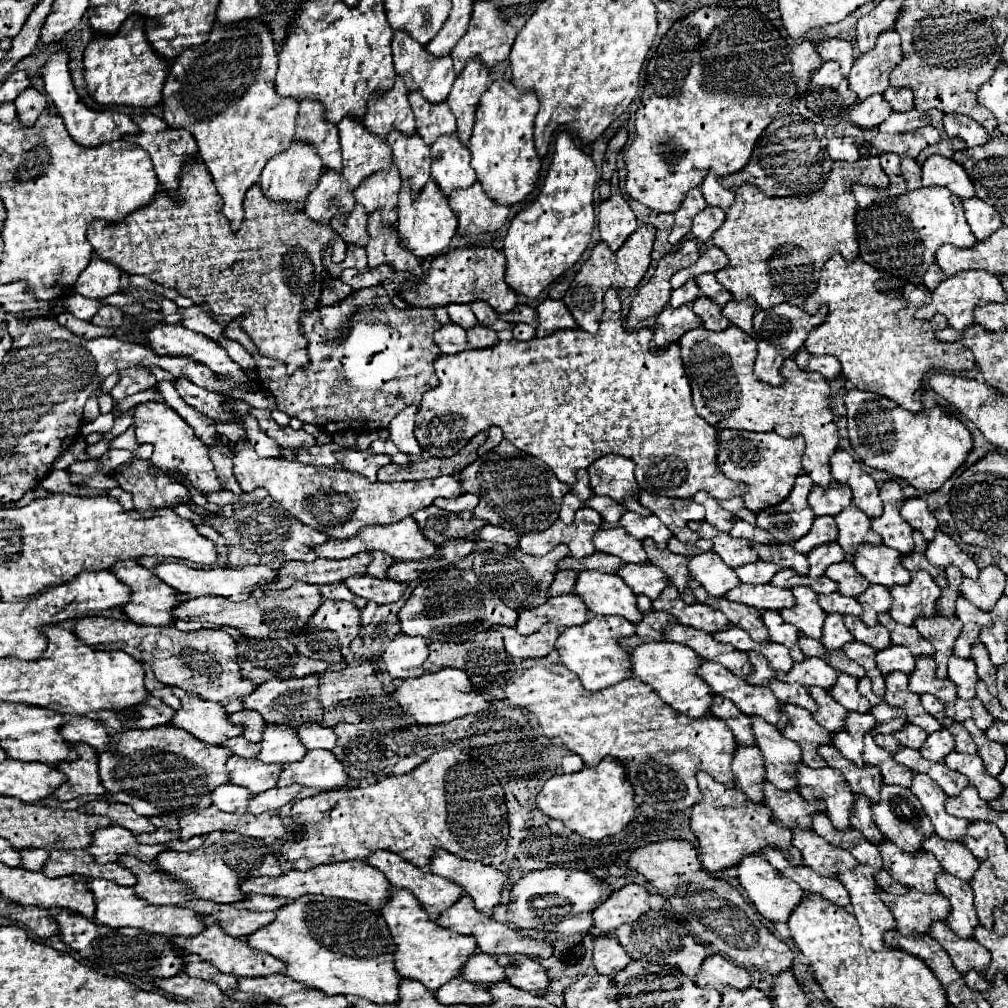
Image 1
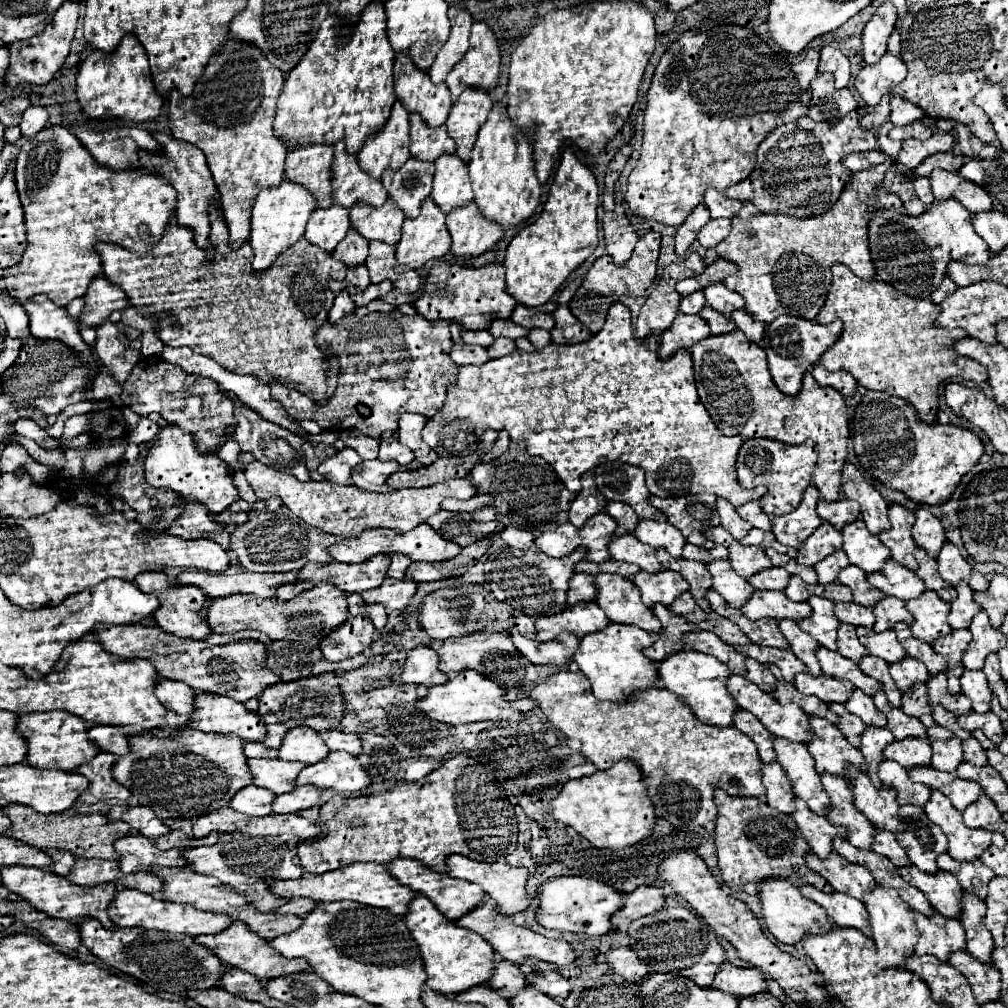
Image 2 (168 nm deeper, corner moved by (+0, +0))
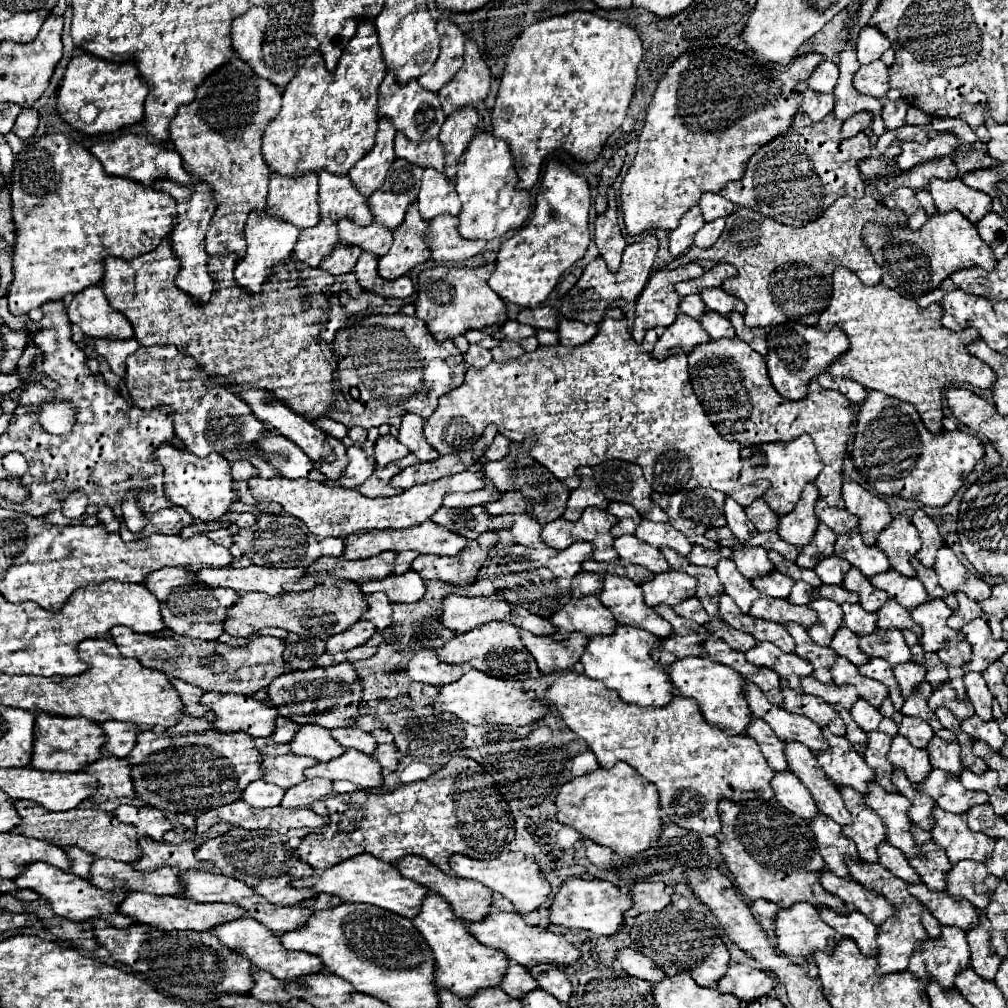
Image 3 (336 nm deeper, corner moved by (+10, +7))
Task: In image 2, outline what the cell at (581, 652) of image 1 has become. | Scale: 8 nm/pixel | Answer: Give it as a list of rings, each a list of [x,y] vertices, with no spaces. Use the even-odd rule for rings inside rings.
[[[610,623],[596,633],[588,633],[580,639],[580,645],[572,657],[578,663],[580,671],[588,677],[592,685],[592,695],[596,699],[616,699],[624,701],[632,691],[654,687],[656,663],[642,655],[642,649],[654,641],[654,635],[622,623]]]

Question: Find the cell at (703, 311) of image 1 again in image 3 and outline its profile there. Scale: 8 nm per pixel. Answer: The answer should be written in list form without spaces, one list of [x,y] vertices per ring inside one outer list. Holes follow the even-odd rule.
[[[708,310],[704,314],[704,318],[700,318],[700,324],[710,334],[710,338],[714,338],[714,340],[734,338],[736,336],[736,332],[732,330],[730,320],[726,316],[722,316],[722,314],[712,314],[712,310]]]

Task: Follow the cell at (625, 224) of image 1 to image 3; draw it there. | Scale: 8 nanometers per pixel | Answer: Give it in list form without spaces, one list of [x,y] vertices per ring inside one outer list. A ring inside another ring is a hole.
[[[610,200],[608,210],[596,218],[594,226],[596,226],[594,240],[596,240],[596,246],[600,250],[600,256],[606,260],[608,270],[616,272],[620,268],[620,258],[622,258],[622,252],[626,248],[626,240],[620,232],[620,226],[618,226],[616,200]]]

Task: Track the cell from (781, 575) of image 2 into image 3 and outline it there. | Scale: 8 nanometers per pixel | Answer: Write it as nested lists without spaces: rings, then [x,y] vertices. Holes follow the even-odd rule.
[[[772,572],[768,574],[768,578],[758,578],[756,582],[752,582],[756,590],[760,590],[762,596],[772,596],[772,598],[788,598],[792,586],[794,586],[794,580],[780,574],[780,572]]]

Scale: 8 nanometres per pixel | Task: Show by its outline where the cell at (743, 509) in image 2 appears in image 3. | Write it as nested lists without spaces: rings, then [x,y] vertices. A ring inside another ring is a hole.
[[[762,498],[754,500],[754,502],[746,508],[746,514],[748,514],[748,518],[754,522],[754,526],[756,526],[760,532],[778,530],[778,516],[768,508],[768,504],[766,504]]]

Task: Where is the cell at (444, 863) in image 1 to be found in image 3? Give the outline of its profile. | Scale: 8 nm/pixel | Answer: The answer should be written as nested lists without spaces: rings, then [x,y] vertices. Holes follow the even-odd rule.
[[[502,852],[494,860],[474,860],[474,858],[456,854],[456,856],[450,858],[450,868],[452,868],[454,876],[468,878],[468,880],[478,880],[484,886],[488,886],[494,892],[508,898],[516,906],[518,914],[530,914],[534,910],[538,910],[548,900],[550,890],[552,890],[550,882],[542,878],[540,868],[534,862],[534,858],[528,856],[528,854],[522,854],[522,852]]]

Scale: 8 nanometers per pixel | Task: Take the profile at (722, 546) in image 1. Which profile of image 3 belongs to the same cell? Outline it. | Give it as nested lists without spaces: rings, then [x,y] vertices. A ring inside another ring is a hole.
[[[734,546],[732,560],[736,562],[738,570],[744,574],[744,578],[754,580],[760,576],[766,576],[774,570],[774,564],[768,558],[768,552],[764,548],[752,548],[752,546]]]

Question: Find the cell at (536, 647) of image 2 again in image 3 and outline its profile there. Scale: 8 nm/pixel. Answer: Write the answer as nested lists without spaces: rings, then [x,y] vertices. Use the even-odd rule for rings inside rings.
[[[522,630],[522,642],[536,658],[540,672],[550,674],[570,670],[580,660],[588,638],[584,634],[572,634],[572,638],[554,640],[552,636],[536,636]]]

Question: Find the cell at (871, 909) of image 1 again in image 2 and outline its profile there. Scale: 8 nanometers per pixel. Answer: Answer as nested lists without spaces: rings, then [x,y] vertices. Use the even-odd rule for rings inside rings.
[[[876,885],[872,891],[866,891],[862,903],[870,915],[872,939],[874,939],[876,949],[878,949],[878,965],[882,969],[904,967],[904,957],[914,953],[914,945],[918,941],[916,925],[914,925],[914,917],[910,913],[910,907],[898,897],[896,889],[884,887],[884,885]]]

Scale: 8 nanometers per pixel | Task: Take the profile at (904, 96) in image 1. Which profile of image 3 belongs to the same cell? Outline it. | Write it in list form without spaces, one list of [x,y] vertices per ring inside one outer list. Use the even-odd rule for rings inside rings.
[[[902,100],[898,102],[886,102],[884,108],[882,108],[882,120],[886,124],[886,130],[896,130],[900,126],[906,124],[906,110],[908,110],[908,104],[904,104]]]

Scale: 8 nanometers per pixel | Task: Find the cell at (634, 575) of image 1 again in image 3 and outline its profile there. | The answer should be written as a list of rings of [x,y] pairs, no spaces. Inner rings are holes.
[[[670,572],[670,574],[658,574],[654,580],[642,584],[646,604],[648,606],[658,606],[658,604],[668,604],[676,606],[682,600],[688,600],[696,596],[696,578],[684,574],[684,572]]]

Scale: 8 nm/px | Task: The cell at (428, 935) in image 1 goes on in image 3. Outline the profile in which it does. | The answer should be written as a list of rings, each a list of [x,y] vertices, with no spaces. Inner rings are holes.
[[[430,894],[424,898],[418,918],[412,920],[414,926],[424,934],[428,940],[428,946],[434,952],[436,958],[436,986],[450,990],[452,994],[460,998],[472,998],[484,988],[500,986],[502,978],[506,976],[506,970],[510,966],[510,960],[506,954],[498,948],[490,948],[480,944],[466,928],[466,922],[460,920],[452,906],[446,902],[446,898]]]

